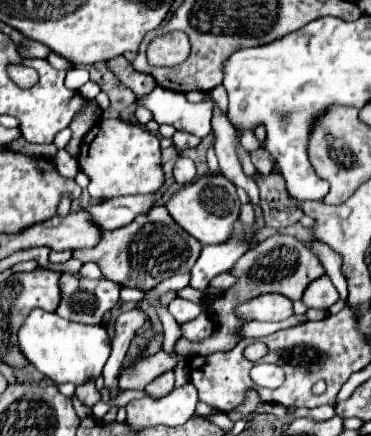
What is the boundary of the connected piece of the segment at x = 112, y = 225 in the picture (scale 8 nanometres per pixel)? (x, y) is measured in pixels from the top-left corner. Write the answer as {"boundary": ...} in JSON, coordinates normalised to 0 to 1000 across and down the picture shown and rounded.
{"boundary":[[[434,440],[396,445],[396,450],[332,450],[332,454],[283,459],[272,468],[251,468],[229,482],[245,486],[245,495],[251,495],[256,514],[267,514],[267,523],[310,528],[310,523],[353,514],[353,505],[364,505],[364,495],[402,486],[407,472],[418,472],[418,463],[434,454],[439,454]]]}

